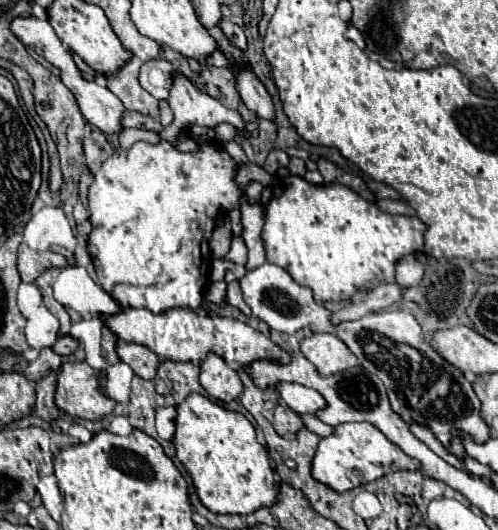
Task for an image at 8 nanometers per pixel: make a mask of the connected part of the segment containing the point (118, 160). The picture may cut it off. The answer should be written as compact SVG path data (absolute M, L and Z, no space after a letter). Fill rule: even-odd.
M163 139L155 145L137 141L131 149L117 149L101 165L93 177L93 185L89 187L89 221L93 231L87 239L87 251L93 259L99 285L109 295L113 291L113 299L123 307L143 307L151 313L165 313L173 307L199 311L211 263L209 239L217 227L219 213L229 213L233 209L241 209L237 161L213 141L199 143L199 151L191 153L177 151L169 141Z

